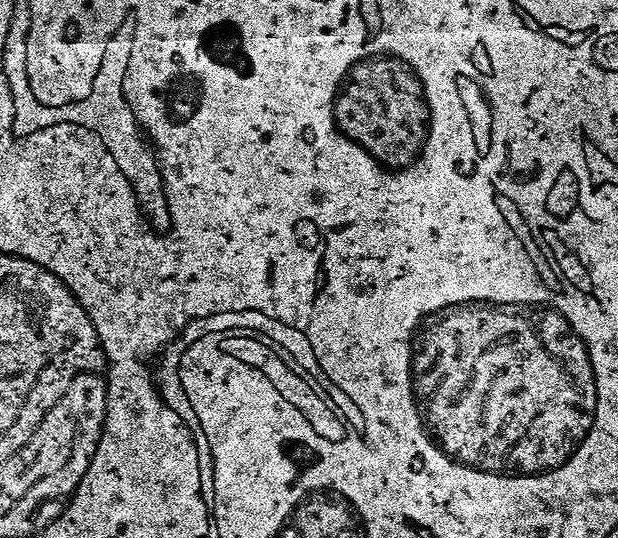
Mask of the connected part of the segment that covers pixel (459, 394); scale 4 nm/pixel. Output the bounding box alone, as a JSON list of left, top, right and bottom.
[414,306,598,462]

